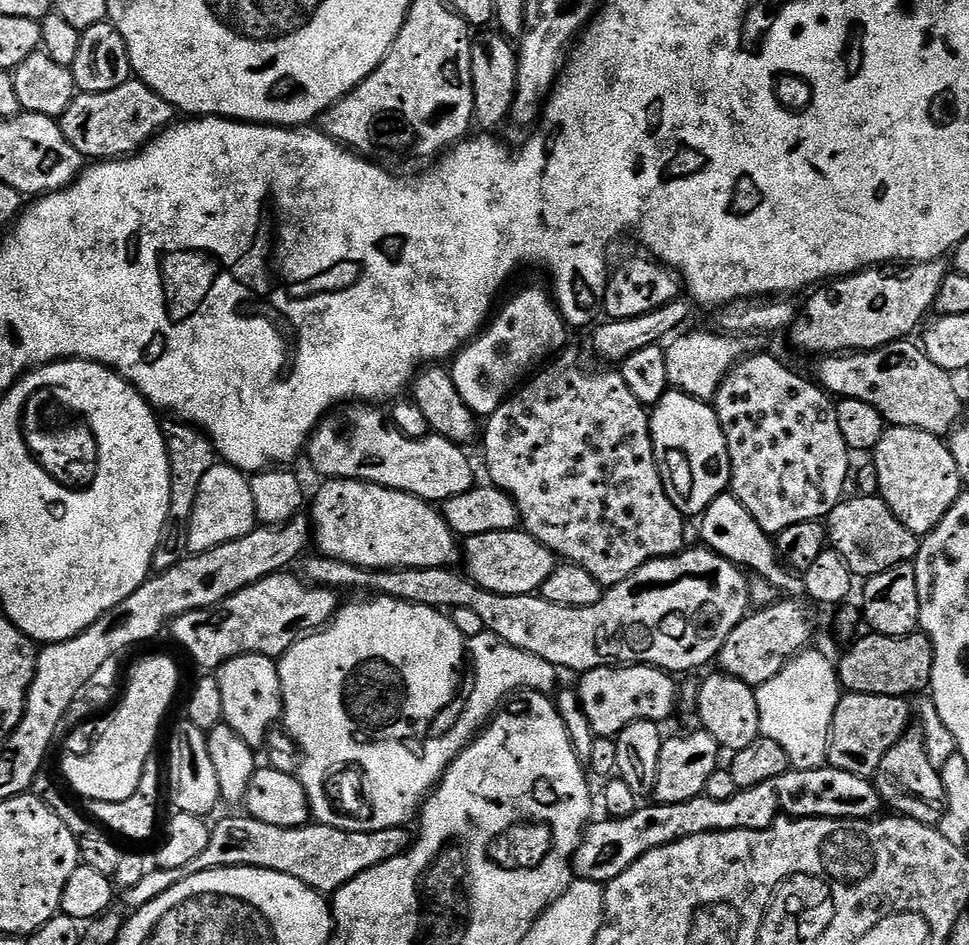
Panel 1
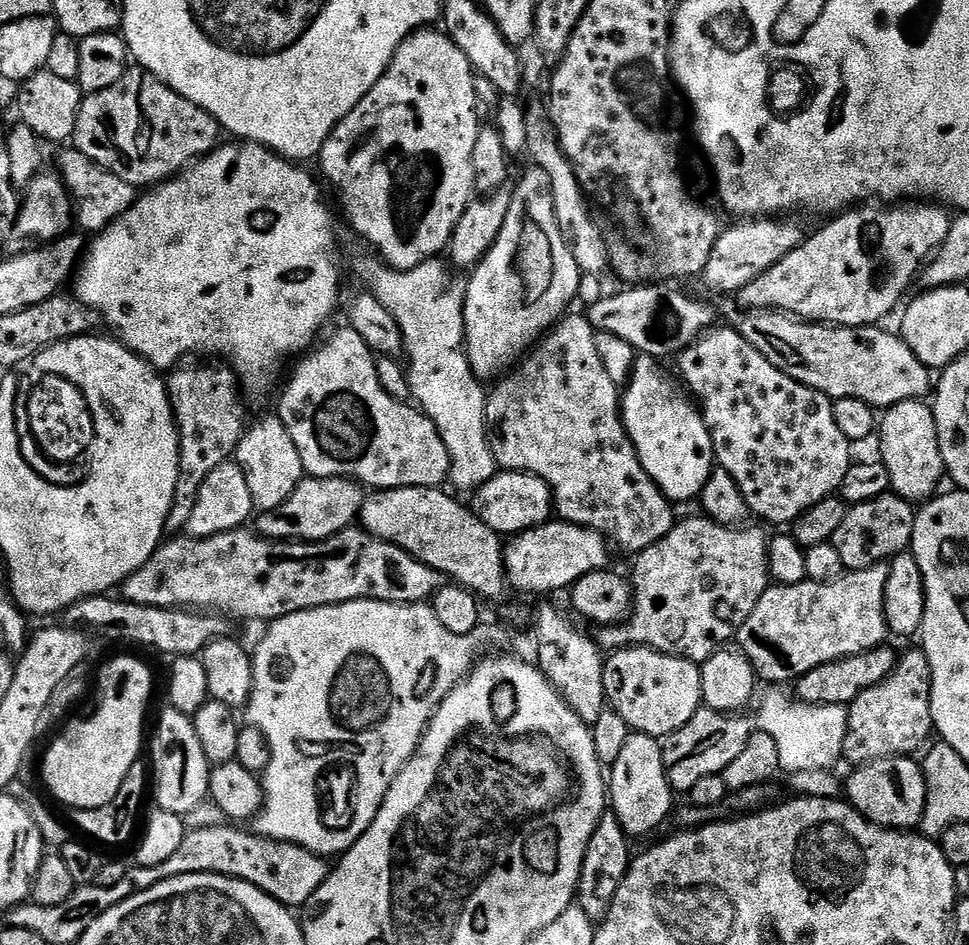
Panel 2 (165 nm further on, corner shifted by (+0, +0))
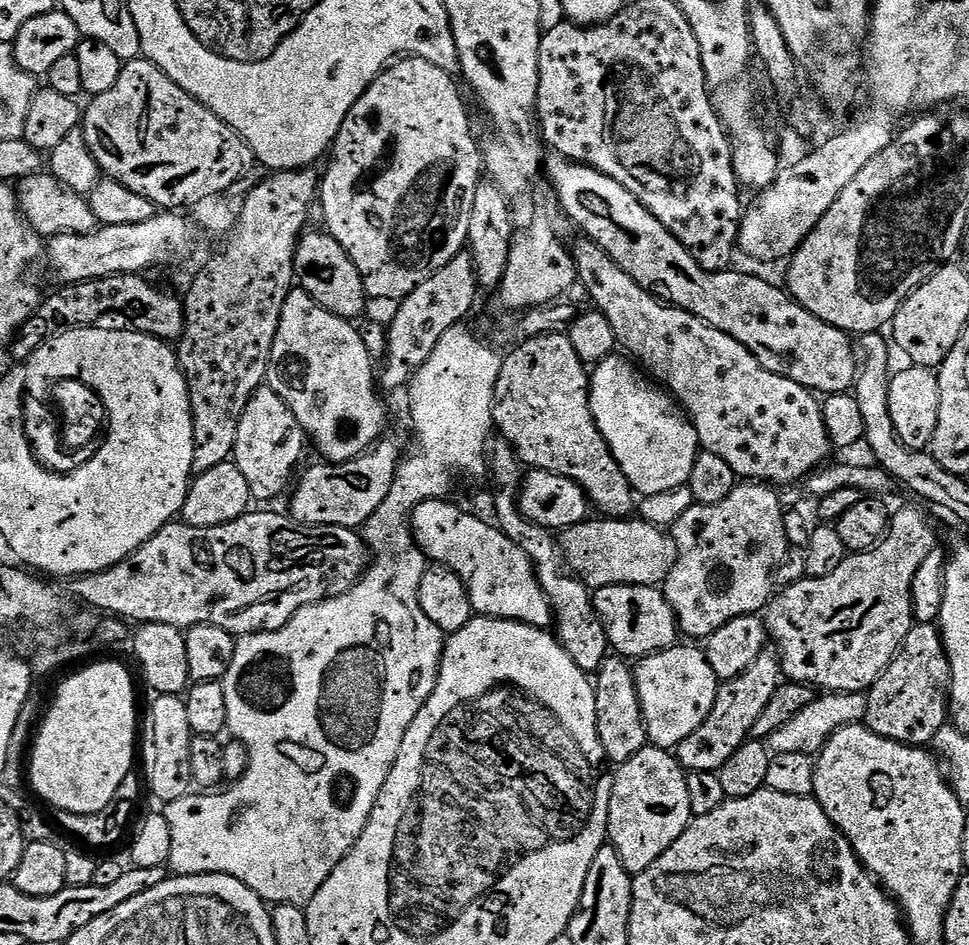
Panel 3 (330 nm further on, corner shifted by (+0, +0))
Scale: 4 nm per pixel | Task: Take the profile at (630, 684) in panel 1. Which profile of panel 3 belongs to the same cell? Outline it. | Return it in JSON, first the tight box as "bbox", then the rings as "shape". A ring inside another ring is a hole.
{"bbox":[635,648,721,750],"shape":[[[667,648],[643,657],[635,665],[636,689],[644,725],[648,731],[648,742],[654,748],[675,750],[714,710],[716,691],[721,686],[714,670],[710,670],[708,653],[700,648]]]}

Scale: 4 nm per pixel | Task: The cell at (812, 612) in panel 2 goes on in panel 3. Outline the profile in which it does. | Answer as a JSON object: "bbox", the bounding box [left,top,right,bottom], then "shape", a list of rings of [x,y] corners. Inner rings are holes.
{"bbox":[766,508,937,694],"shape":[[[904,508],[897,516],[895,513],[895,515],[891,517],[890,531],[877,548],[871,548],[869,552],[853,552],[844,557],[842,566],[838,566],[838,570],[834,570],[834,574],[826,574],[826,578],[803,578],[804,580],[798,581],[797,584],[790,585],[781,596],[779,593],[779,595],[769,603],[766,609],[766,623],[771,643],[774,645],[775,651],[780,658],[780,666],[783,675],[787,677],[791,683],[810,684],[813,689],[823,690],[828,694],[833,692],[867,693],[874,681],[892,665],[892,661],[896,659],[896,653],[900,651],[904,643],[906,634],[912,628],[914,623],[914,617],[912,615],[912,583],[914,582],[914,574],[918,574],[918,566],[922,566],[924,559],[926,559],[931,552],[937,551],[937,548],[936,532],[932,529],[932,524],[928,521],[927,514],[919,512],[916,508]]]}

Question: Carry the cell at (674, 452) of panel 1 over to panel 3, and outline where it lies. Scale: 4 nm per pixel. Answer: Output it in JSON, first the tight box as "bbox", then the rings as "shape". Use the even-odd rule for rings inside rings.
{"bbox":[590,354,701,497],"shape":[[[616,354],[606,357],[603,362],[595,365],[590,376],[592,413],[598,430],[602,430],[602,438],[606,438],[618,466],[622,466],[622,474],[626,474],[641,497],[685,487],[701,451],[700,439],[691,420],[679,403],[663,387],[653,383],[631,359],[619,360],[618,357]]]}

